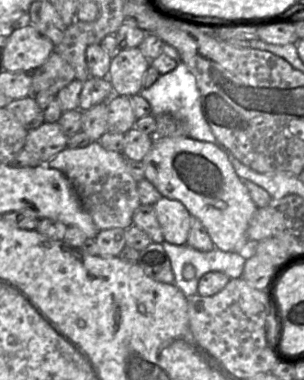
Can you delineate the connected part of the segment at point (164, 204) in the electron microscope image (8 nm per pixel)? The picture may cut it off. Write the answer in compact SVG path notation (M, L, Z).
M162 197L153 208L165 241L175 245L187 244L192 215L186 207L178 200Z

